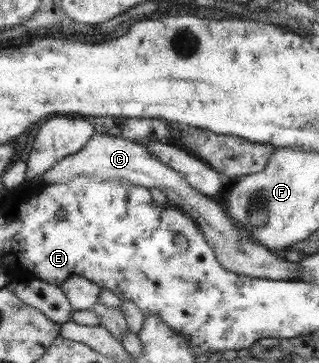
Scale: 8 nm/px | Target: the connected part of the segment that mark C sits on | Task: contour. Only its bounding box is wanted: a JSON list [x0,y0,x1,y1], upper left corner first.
[25,133,301,280]

